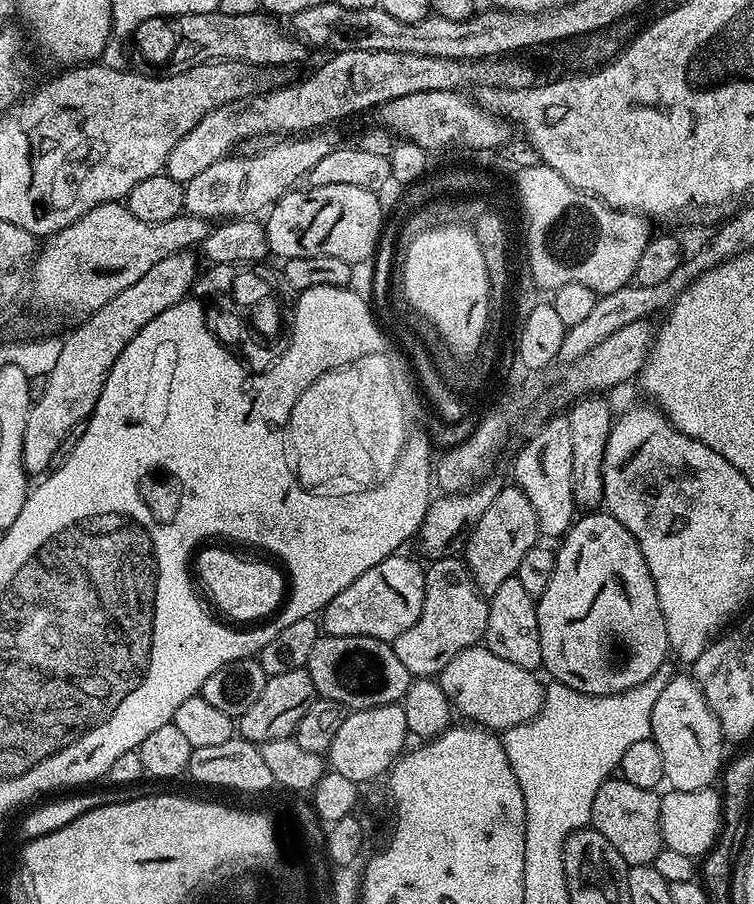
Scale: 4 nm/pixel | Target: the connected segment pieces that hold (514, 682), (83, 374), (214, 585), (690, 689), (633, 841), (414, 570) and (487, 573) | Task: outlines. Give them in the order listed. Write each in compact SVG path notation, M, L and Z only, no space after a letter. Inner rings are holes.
M479 644L455 655L438 679L449 703L468 719L465 721L485 730L503 730L533 720L540 713L544 688L532 676L529 669L519 668Z
M191 251L175 252L170 258L162 258L147 274L142 274L134 286L126 286L122 294L110 298L106 306L87 318L69 336L63 337L64 345L54 370L48 374L48 385L39 389L26 420L26 430L22 441L22 462L28 474L44 474L52 468L54 454L62 442L74 430L74 426L84 424L92 415L94 406L102 394L108 372L118 362L118 354L133 340L162 310L174 306L193 291L196 279L196 260Z
M212 546L201 547L195 553L194 572L199 583L200 580L204 583L209 598L232 619L229 621L260 622L271 617L281 607L286 596L286 576L275 563L263 564L260 560L235 556L224 548L208 547Z
M673 675L662 694L658 694L658 702L654 702L650 738L662 753L664 778L669 789L707 788L715 776L717 779L721 775L726 760L724 731L720 729L718 718L710 710L702 690L691 675Z
M623 778L604 780L602 786L598 786L598 794L594 794L590 824L598 834L602 834L602 838L606 838L606 842L610 842L610 846L614 846L614 850L618 850L618 854L622 854L622 858L629 866L651 864L652 859L660 853L662 847L660 839L660 796L651 788L634 786Z
M404 554L387 556L378 562L378 566L366 570L362 578L354 578L342 594L326 605L322 613L323 631L329 636L369 636L389 642L396 640L398 634L410 630L422 614L425 575L425 569L407 560Z
M501 487L494 502L486 506L486 514L478 518L466 536L468 545L464 548L462 559L473 584L485 594L498 590L506 578L517 575L519 562L528 550L537 547L539 536L538 518L534 514L534 506L530 506L530 498L526 498L518 487Z

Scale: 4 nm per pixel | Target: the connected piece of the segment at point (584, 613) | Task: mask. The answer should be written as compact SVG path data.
M592 510L581 515L573 523L572 527L564 533L559 544L560 548L555 549L556 565L553 577L550 578L545 592L536 600L538 638L542 646L543 671L548 671L555 683L570 686L570 690L578 690L582 694L590 694L591 696L609 696L625 692L642 682L646 682L651 676L655 676L665 667L664 659L669 659L670 656L668 635L666 634L666 622L662 618L662 610L658 606L658 594L654 590L654 578L650 574L650 566L646 566L646 558L642 558L642 550L634 538L634 534L630 534L630 530L626 530L626 526L622 526L622 522L618 522L618 518L614 518L607 510Z

